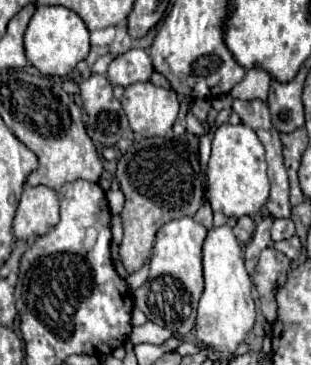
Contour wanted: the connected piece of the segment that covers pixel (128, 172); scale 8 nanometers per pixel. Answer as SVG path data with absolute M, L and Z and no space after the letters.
M183 133L179 137L151 137L133 143L125 155L117 159L117 181L125 195L123 241L119 245L119 259L129 273L139 271L149 255L157 233L157 223L167 223L177 217L193 217L201 207L199 181L199 137Z

